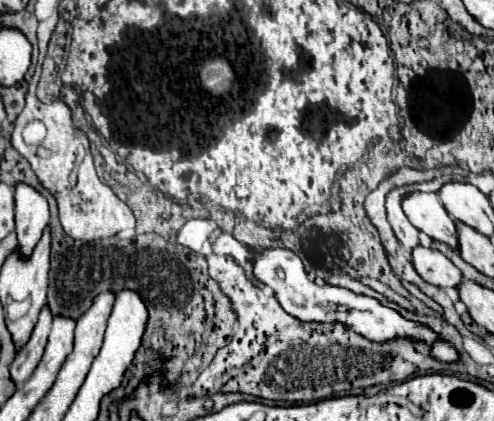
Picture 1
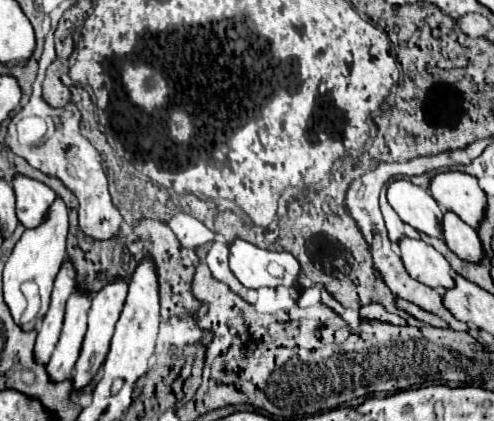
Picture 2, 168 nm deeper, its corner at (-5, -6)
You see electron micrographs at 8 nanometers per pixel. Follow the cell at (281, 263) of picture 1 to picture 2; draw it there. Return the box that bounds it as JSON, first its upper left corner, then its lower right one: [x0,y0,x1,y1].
[230,239,302,301]

